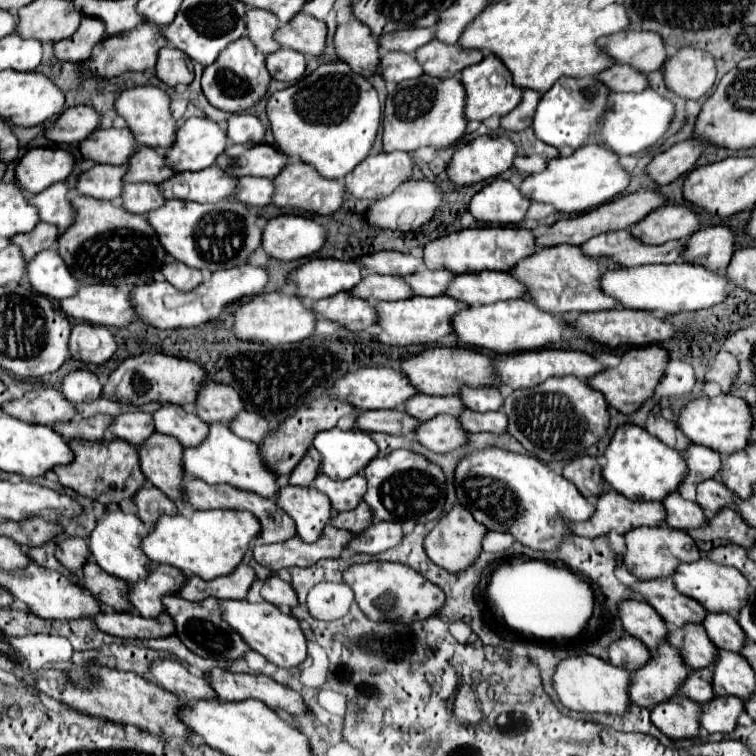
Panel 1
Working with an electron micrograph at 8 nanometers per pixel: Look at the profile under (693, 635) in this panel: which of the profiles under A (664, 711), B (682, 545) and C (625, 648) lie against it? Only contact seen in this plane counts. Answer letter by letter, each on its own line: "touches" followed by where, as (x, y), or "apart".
A: apart
B: apart
C: apart

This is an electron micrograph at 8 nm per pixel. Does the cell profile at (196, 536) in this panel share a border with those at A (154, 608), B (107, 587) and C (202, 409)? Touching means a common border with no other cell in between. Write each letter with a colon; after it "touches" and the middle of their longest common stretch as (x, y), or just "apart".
A: touches (169, 565)
B: apart
C: apart

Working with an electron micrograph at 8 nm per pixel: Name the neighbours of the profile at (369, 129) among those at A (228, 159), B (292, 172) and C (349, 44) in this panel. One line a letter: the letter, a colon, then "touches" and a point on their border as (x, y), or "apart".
A: touches (283, 151)
B: touches (316, 169)
C: touches (352, 69)

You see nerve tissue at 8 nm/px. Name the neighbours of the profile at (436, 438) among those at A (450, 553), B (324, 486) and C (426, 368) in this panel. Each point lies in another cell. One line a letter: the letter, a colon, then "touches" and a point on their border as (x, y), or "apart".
A: apart
B: apart
C: apart

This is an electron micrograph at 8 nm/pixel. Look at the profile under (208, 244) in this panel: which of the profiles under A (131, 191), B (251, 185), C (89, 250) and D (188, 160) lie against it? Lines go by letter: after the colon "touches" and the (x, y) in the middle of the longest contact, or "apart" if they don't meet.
A: touches (157, 207)
B: touches (243, 203)
C: touches (156, 234)
D: apart

